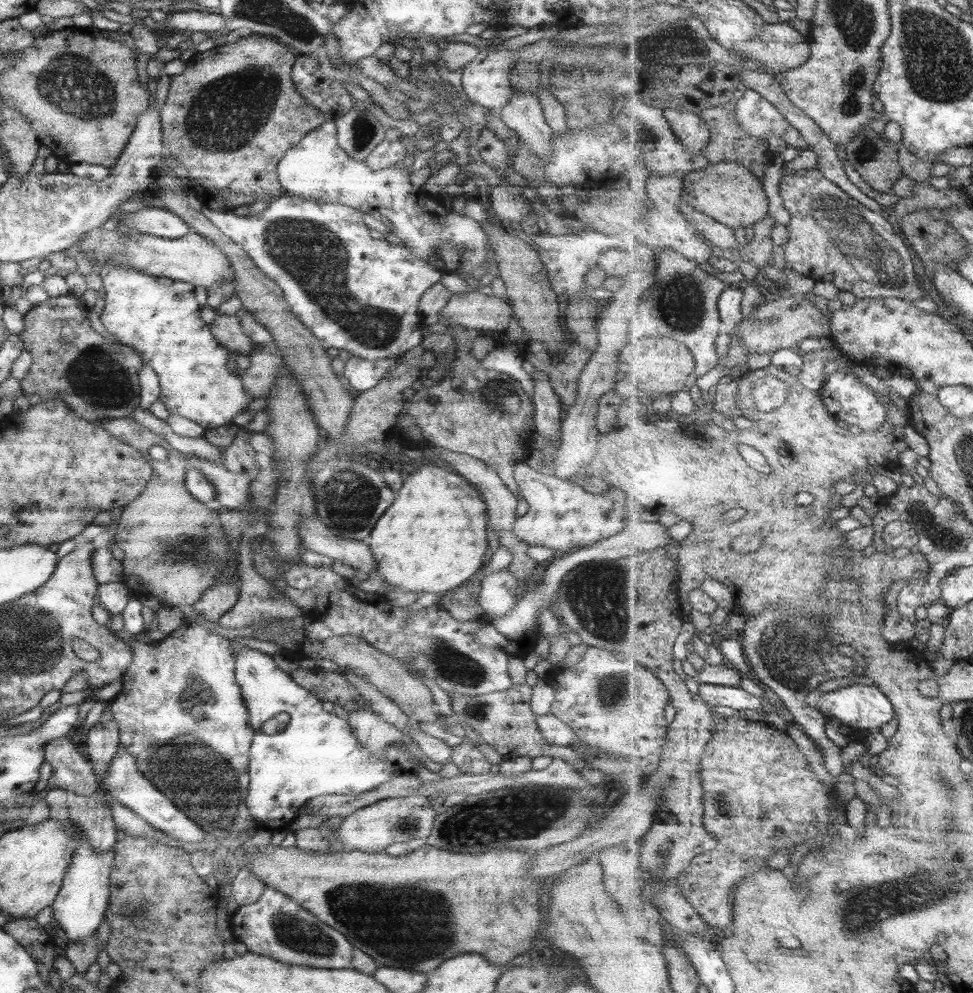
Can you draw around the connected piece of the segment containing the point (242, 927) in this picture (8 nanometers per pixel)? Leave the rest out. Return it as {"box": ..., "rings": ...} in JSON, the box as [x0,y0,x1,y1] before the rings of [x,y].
{"box":[228,885,352,970],"rings":[[[264,885],[255,902],[238,906],[229,916],[228,923],[235,942],[243,944],[249,953],[264,955],[285,965],[329,970],[352,969],[352,946],[347,939],[282,892],[267,885]]]}

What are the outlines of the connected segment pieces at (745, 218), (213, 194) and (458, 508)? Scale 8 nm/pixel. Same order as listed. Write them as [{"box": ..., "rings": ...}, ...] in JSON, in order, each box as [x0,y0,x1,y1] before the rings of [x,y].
[{"box":[682,161,769,229],"rings":[[[735,161],[709,162],[704,169],[687,173],[684,176],[682,200],[732,229],[753,228],[768,219],[769,200],[763,181],[749,167]]]},{"box":[158,34,325,211],"rings":[[[251,34],[245,38],[239,38],[233,44],[226,43],[223,46],[214,47],[204,52],[196,51],[186,62],[185,68],[180,73],[170,77],[165,102],[158,107],[162,144],[164,152],[172,154],[172,158],[176,158],[176,162],[187,171],[187,185],[193,190],[193,194],[199,199],[202,206],[207,207],[209,210],[231,211],[237,206],[251,205],[255,201],[263,201],[264,204],[268,205],[273,199],[287,194],[276,177],[278,159],[292,146],[295,146],[309,131],[315,130],[317,126],[325,122],[325,117],[321,115],[321,112],[309,106],[300,97],[300,94],[297,94],[291,82],[290,72],[295,59],[295,54],[272,38]]]},{"box":[365,466,487,593],"rings":[[[421,466],[411,471],[397,492],[397,500],[381,514],[373,532],[365,538],[376,562],[375,573],[395,590],[413,593],[443,593],[461,586],[482,566],[487,550],[483,504],[475,488],[457,474],[438,466]]]}]

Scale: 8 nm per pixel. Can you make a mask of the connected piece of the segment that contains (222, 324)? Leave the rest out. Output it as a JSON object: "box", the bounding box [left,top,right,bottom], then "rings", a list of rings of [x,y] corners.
{"box":[208,314,252,355],"rings":[[[238,314],[233,316],[217,315],[208,325],[213,338],[230,352],[248,355],[252,350],[252,342],[244,330],[241,330]]]}

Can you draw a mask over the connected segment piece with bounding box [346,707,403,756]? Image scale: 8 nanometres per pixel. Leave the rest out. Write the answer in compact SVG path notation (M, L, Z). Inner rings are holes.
M364 707L347 711L349 728L357 743L369 754L382 756L386 746L397 743L403 736L400 731L388 722L383 722L373 711Z

